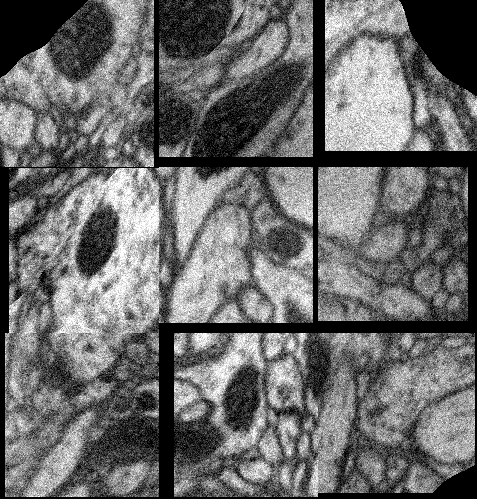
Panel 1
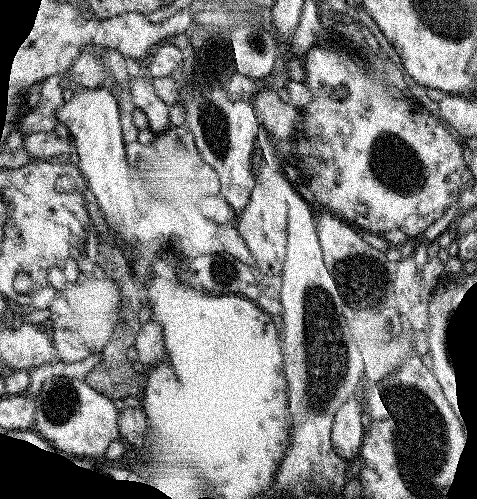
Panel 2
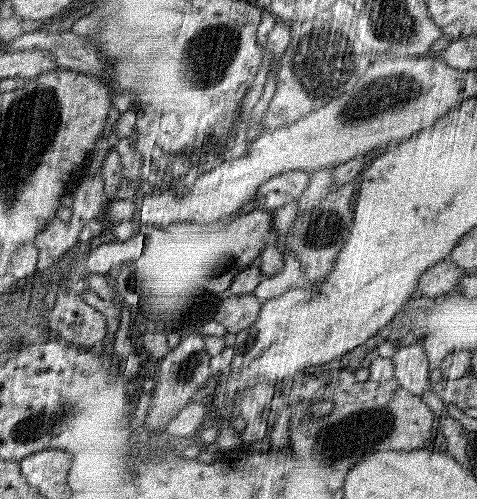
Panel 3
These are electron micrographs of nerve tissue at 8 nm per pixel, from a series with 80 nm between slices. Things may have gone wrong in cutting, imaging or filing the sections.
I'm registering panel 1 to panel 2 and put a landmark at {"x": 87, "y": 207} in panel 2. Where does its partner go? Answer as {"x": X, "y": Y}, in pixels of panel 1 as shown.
{"x": 368, "y": 384}

